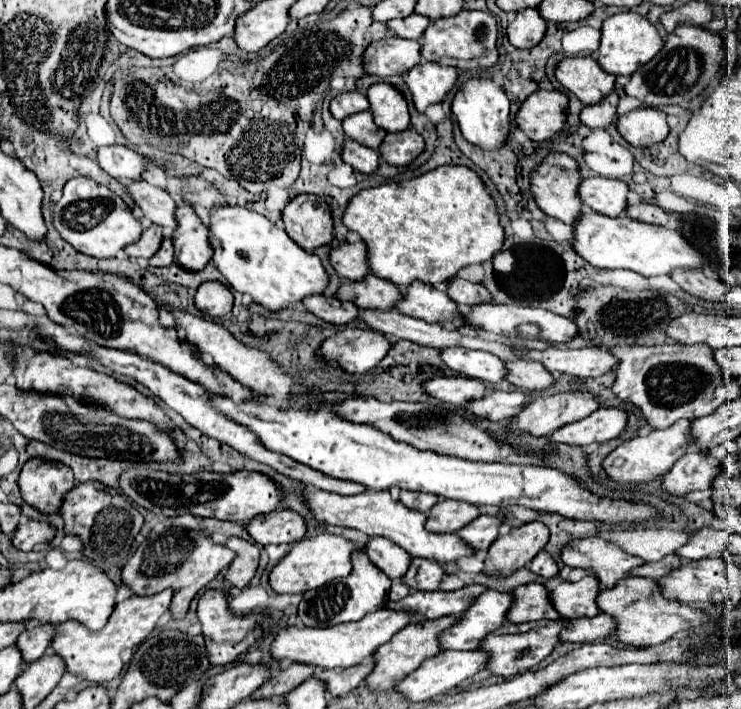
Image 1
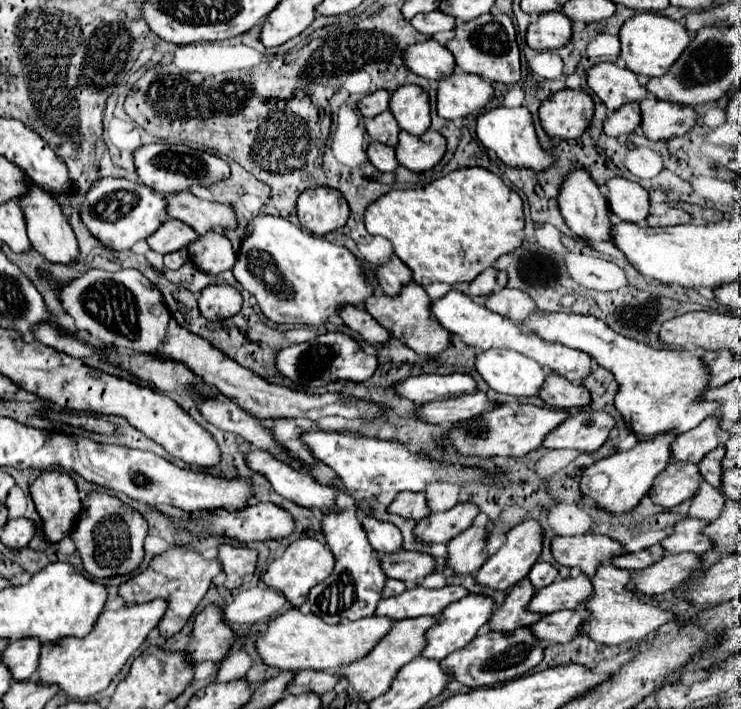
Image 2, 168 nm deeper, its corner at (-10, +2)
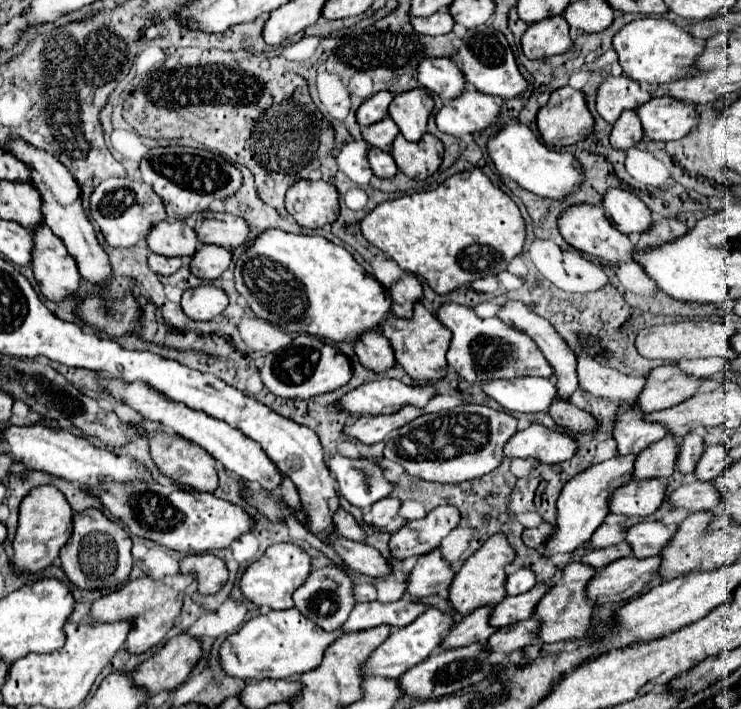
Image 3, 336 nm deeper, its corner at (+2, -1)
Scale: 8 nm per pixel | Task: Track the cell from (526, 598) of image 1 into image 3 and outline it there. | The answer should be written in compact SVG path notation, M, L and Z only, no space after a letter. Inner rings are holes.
M482 606L476 608L472 614L468 614L460 624L456 624L448 638L444 638L444 648L456 648L456 646L468 646L472 642L486 642L498 628L490 626L490 614L494 606Z

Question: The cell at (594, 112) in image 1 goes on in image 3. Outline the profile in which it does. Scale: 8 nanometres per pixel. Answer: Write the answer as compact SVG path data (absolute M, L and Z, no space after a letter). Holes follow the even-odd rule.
M624 110L620 114L620 118L612 124L610 142L612 142L612 148L616 148L616 150L628 150L638 140L642 140L642 136L644 136L644 132L642 132L642 126L640 126L636 112Z

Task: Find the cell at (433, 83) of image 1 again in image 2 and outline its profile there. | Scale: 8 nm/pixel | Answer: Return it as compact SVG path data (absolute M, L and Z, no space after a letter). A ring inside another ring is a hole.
M456 71L452 77L438 81L438 115L448 121L482 113L494 99L492 83L478 75Z

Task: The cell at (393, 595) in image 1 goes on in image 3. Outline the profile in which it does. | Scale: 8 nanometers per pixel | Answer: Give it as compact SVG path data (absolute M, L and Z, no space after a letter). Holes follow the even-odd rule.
M358 584L354 586L354 596L358 602L372 602L376 600L376 588L374 584Z

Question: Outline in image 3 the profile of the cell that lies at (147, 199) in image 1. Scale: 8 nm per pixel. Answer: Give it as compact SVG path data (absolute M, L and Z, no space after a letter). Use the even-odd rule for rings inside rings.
M208 210L200 212L194 222L194 230L202 244L216 244L228 250L248 242L248 226L244 218L234 214L212 214Z

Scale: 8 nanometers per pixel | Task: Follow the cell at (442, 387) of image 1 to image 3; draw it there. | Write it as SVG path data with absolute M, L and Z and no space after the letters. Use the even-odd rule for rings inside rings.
M382 378L376 382L362 384L360 388L348 392L338 406L354 416L364 414L392 414L408 404L412 406L426 406L436 396L432 386L408 386L400 380Z

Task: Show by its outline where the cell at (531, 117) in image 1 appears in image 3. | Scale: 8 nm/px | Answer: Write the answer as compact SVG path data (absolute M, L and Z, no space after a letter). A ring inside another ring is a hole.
M570 86L558 88L550 94L548 102L538 110L536 124L544 144L550 148L576 144L584 140L594 128L584 94Z

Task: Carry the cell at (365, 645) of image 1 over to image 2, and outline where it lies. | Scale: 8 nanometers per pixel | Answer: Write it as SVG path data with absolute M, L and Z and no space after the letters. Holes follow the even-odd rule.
M288 609L282 615L274 617L268 623L264 633L258 633L256 651L264 665L278 667L286 671L300 669L316 669L316 671L334 671L342 665L362 659L370 653L370 649L390 631L392 619L388 617L364 617L358 621L340 621L336 625L324 623L320 617L308 613L304 615L300 609Z

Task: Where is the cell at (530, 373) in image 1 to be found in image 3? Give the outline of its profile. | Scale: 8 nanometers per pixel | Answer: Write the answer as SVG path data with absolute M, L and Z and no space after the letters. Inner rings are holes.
M556 398L550 408L548 414L552 416L552 420L560 426L566 426L570 430L578 430L578 432L586 432L586 430L594 430L598 426L598 422L592 418L592 414L580 410L578 406L574 406L570 400L564 398Z

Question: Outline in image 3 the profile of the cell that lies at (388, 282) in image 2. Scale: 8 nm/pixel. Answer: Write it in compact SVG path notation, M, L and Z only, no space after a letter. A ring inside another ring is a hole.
M404 272L390 288L388 288L390 296L392 296L392 314L396 316L412 316L412 304L416 300L422 298L422 286L418 282L416 276Z

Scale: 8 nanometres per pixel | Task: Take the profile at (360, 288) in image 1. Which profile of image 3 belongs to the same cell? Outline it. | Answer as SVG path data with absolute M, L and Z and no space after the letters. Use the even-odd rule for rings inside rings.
M414 302L412 318L386 318L378 324L378 330L390 340L396 362L406 370L412 380L430 382L446 376L446 350L452 336L448 334L448 328L442 326L440 320L434 318L434 314L422 302Z

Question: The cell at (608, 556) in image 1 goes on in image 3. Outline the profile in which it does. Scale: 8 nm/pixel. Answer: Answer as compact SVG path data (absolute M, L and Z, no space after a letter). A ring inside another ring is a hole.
M540 524L538 528L526 528L524 534L522 534L522 540L528 548L534 548L534 550L542 550L548 542L548 536L554 532L554 528L550 524Z

